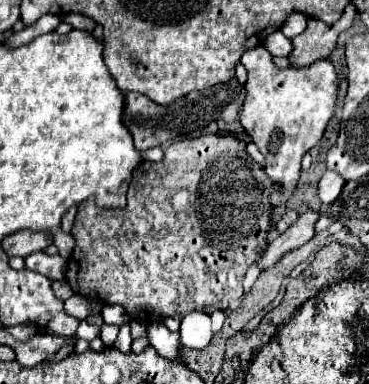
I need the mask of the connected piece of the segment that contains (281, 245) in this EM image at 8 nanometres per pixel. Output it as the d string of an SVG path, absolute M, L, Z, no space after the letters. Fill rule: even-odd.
M307 211L307 213L299 215L299 219L289 227L289 231L285 231L277 239L269 241L265 253L257 261L257 269L265 271L265 269L273 267L275 263L279 263L279 259L285 253L289 253L293 249L299 249L301 245L305 245L307 241L311 241L311 237L315 235L313 227L315 227L317 219L319 219L319 213L315 213L315 211Z

